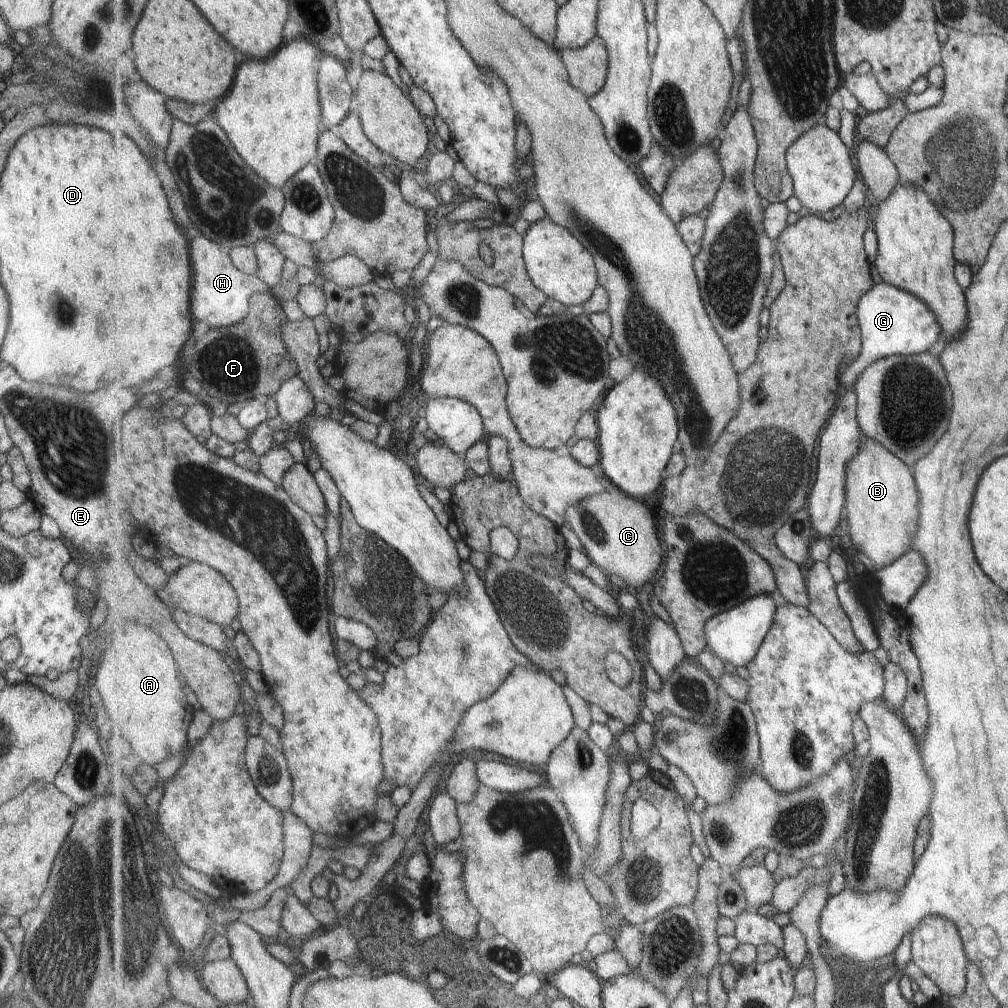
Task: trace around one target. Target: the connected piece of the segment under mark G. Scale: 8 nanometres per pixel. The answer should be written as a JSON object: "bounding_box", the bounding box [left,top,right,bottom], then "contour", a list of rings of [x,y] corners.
{"bounding_box":[840,282,941,385],"contour":[[[885,282],[875,284],[859,299],[858,321],[862,332],[862,353],[841,377],[840,382],[844,385],[855,384],[868,366],[882,358],[934,351],[941,342],[941,326],[929,308],[919,298]]]}

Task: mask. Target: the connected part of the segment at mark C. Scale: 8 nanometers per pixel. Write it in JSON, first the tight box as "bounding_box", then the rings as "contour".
{"bounding_box":[566,488,664,590],"contour":[[[610,488],[607,493],[593,495],[582,503],[572,506],[566,514],[567,524],[575,532],[583,547],[588,550],[592,558],[592,564],[599,565],[608,575],[616,574],[625,579],[627,590],[635,588],[651,589],[649,582],[657,576],[657,568],[664,564],[663,548],[661,548],[660,536],[657,536],[657,528],[653,522],[653,511],[649,510],[642,500],[621,492],[613,494]]]}

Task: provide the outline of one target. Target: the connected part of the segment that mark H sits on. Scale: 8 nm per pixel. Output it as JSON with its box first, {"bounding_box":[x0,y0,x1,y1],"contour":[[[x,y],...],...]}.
{"bounding_box":[191,234,274,328],"contour":[[[204,234],[191,240],[192,271],[194,272],[194,291],[192,292],[192,315],[199,320],[207,320],[213,328],[227,328],[247,318],[250,300],[255,293],[274,291],[261,277],[241,272],[230,253]]]}

